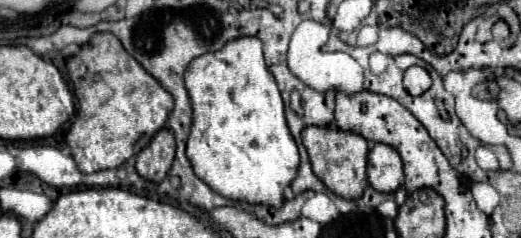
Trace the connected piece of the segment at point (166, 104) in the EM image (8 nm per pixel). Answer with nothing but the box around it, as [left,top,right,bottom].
[66,35,174,173]

